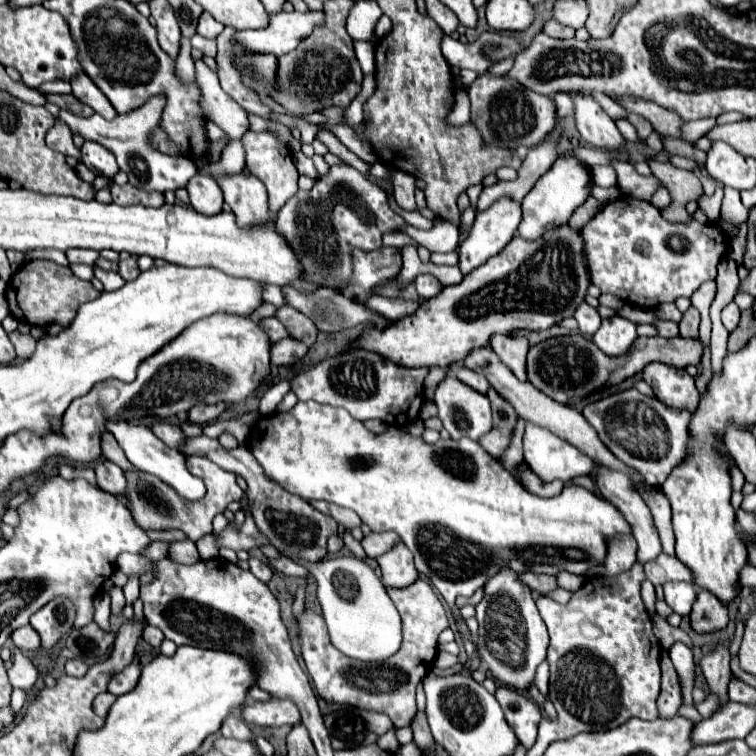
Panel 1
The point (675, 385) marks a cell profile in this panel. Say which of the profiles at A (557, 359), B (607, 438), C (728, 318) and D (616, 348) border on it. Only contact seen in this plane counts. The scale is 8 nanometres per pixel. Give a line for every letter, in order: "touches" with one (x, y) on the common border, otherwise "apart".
A: touches (662, 363)
B: touches (672, 407)
C: apart
D: apart

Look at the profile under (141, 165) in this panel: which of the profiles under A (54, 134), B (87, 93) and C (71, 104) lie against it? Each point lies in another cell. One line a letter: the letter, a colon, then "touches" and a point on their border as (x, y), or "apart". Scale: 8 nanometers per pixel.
A: touches (66, 125)
B: touches (103, 116)
C: touches (77, 114)

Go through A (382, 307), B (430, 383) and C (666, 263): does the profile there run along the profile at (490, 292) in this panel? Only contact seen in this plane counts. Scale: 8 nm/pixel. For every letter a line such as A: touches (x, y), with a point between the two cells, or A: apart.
A: touches (412, 314)
B: touches (437, 366)
C: touches (585, 257)

